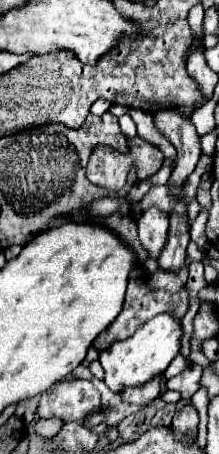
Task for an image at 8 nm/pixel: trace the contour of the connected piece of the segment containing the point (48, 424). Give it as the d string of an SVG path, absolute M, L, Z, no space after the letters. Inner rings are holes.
M56 417L54 419L42 419L36 423L36 433L42 437L54 437L62 429L62 425L64 425L64 421L56 419Z

